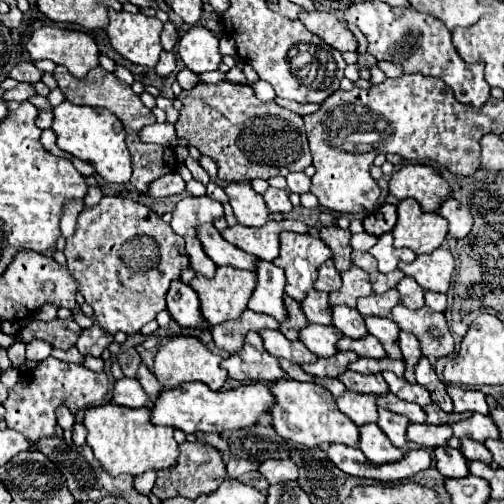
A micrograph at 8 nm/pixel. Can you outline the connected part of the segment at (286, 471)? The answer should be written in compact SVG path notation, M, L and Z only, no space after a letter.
M266 460L260 466L260 474L270 484L282 484L282 482L298 480L298 468L292 460Z

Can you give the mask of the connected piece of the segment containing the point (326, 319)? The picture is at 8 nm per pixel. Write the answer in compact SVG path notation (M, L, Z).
M310 290L308 296L302 300L302 310L312 324L330 326L332 324L332 308L328 302L328 294L320 290Z

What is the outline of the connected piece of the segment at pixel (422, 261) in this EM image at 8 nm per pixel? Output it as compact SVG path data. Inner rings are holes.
M440 246L432 254L416 256L416 260L410 264L400 262L398 268L406 276L412 276L424 290L446 292L454 272L454 256L446 246Z

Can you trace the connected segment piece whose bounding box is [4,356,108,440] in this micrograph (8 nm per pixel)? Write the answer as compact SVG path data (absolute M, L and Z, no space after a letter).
M56 358L42 360L34 370L32 378L28 376L28 382L18 382L14 390L8 392L8 398L4 400L4 420L8 428L22 432L30 440L40 440L44 436L54 436L56 432L56 410L62 406L68 406L72 414L76 414L82 408L88 408L90 404L100 404L104 396L108 394L108 376L106 372L92 372L78 364L68 364Z

